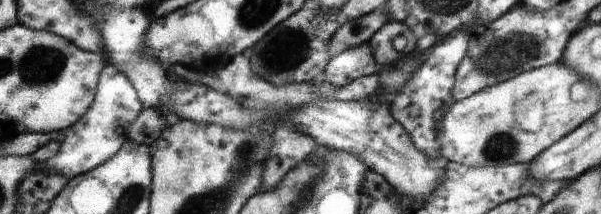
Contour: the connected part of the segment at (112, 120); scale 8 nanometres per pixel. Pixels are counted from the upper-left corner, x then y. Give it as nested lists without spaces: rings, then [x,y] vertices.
[[[113,65],[105,67],[97,87],[95,101],[74,126],[64,131],[59,152],[46,161],[49,170],[69,181],[108,163],[124,146],[128,139],[127,131],[139,118],[143,109],[139,93],[132,87],[128,77]]]

